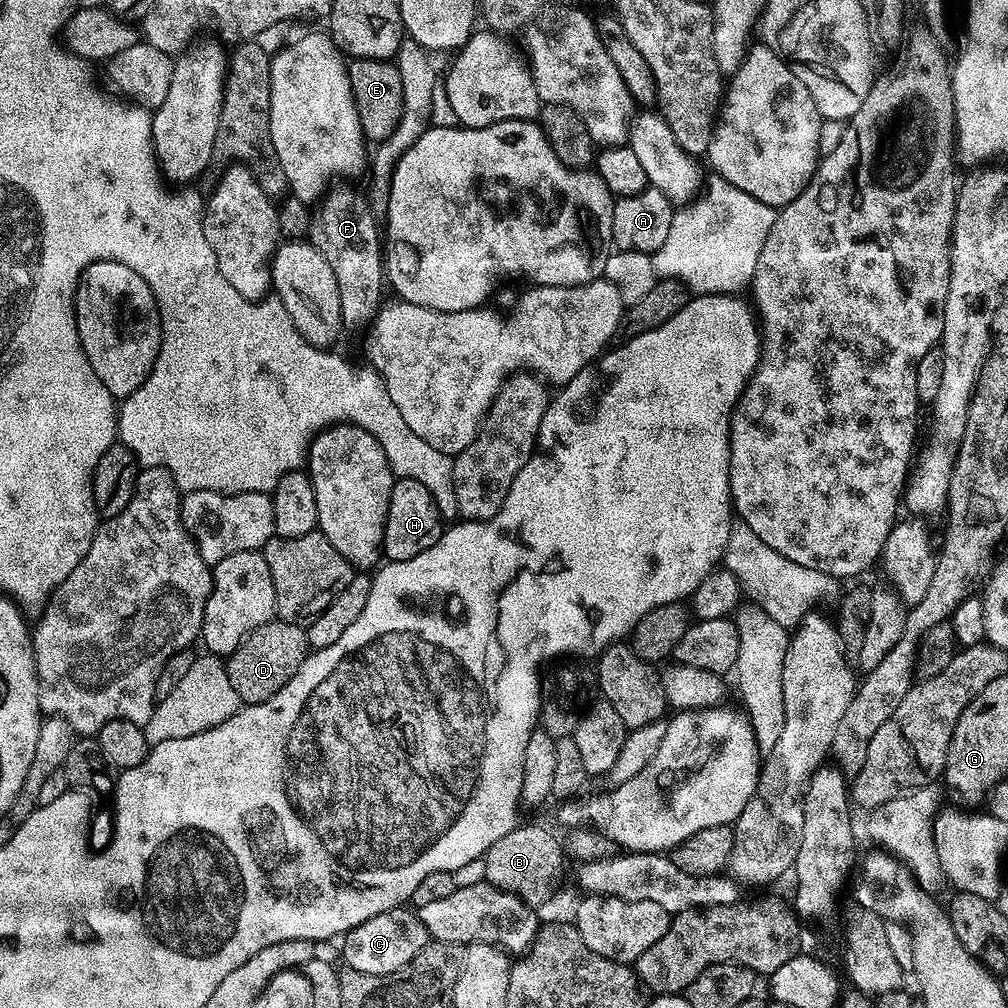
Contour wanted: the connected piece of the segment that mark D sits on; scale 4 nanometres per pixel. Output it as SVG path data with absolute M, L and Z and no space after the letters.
M273 618L270 622L258 626L258 630L249 634L240 643L238 650L234 650L231 656L227 657L230 686L234 686L234 694L238 694L244 704L261 704L274 698L274 694L278 694L278 690L282 690L282 686L286 686L286 682L290 682L294 674L298 674L308 655L310 649L307 631L301 625Z

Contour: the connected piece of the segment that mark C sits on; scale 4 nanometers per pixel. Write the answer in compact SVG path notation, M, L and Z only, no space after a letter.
M401 906L386 910L382 914L374 914L374 918L366 918L366 922L344 933L342 943L344 943L343 963L347 967L362 970L362 974L385 976L394 974L402 970L402 966L414 962L414 958L418 958L418 954L426 950L430 937L419 915L411 907Z

